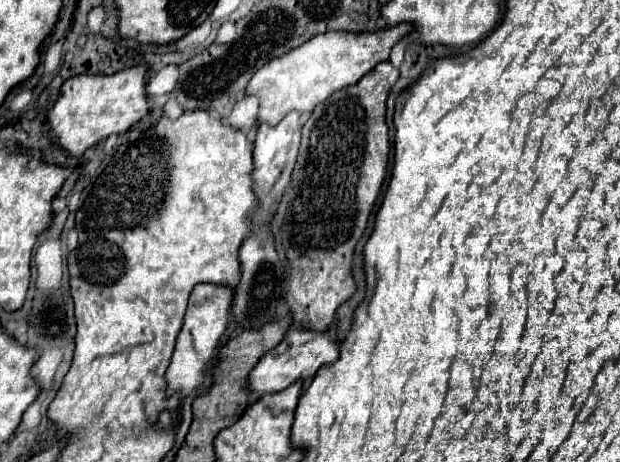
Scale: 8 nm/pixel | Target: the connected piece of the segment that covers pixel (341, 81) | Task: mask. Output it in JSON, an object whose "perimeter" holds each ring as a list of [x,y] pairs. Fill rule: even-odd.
{"perimeter":[[[406,22],[380,32],[362,34],[330,30],[310,38],[280,58],[274,58],[274,62],[262,66],[262,70],[258,70],[246,86],[246,94],[260,100],[256,122],[276,126],[290,110],[298,114],[310,114],[320,102],[330,98],[330,94],[358,84],[366,74],[370,74],[370,70],[374,70],[376,64],[388,60],[394,44],[398,44],[410,30],[412,26]]]}

